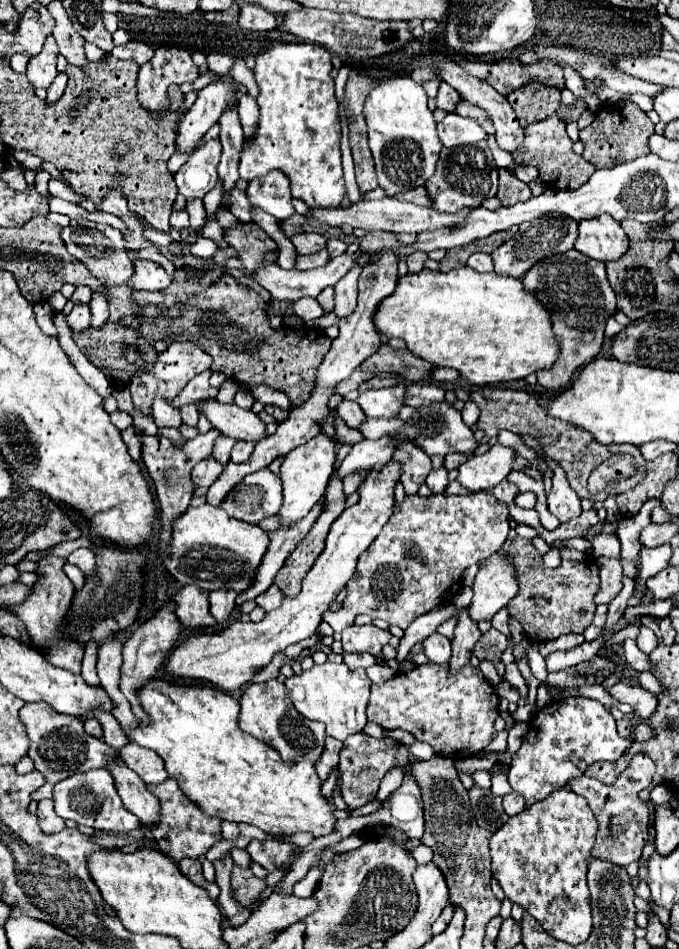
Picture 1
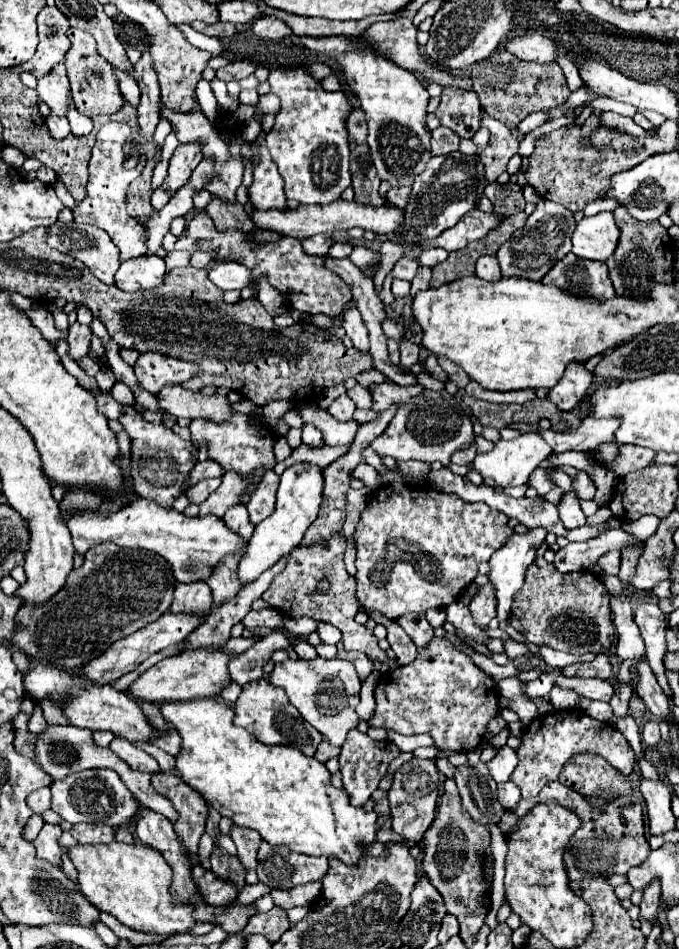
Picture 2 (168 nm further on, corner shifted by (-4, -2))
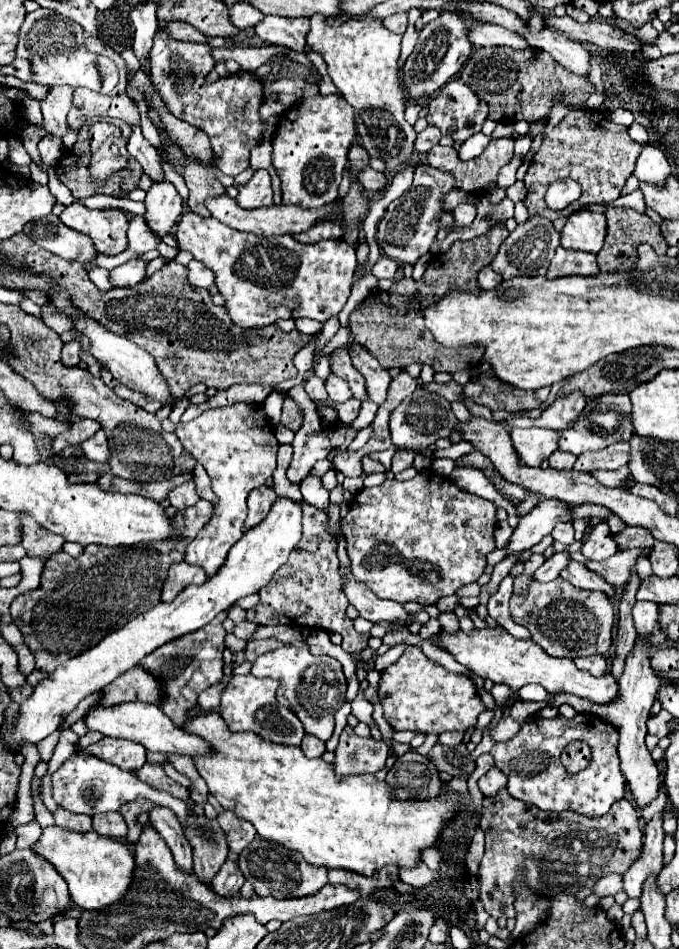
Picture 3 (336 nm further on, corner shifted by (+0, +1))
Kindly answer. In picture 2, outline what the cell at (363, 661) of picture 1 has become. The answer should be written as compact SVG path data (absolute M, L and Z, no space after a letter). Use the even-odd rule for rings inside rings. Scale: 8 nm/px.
M341 650L341 652L337 652L337 658L343 658L343 660L353 662L353 666L355 666L355 670L357 670L361 682L365 682L365 678L367 678L367 676L371 674L371 670L373 670L371 660L369 660L367 656L363 656L361 652L347 652L347 650Z

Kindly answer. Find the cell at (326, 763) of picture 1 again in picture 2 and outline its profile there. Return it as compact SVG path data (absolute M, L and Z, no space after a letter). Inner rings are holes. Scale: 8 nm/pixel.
M323 740L323 742L319 744L319 748L315 750L315 754L313 754L313 756L315 756L319 762L327 762L329 758L339 756L339 752L341 752L341 750L339 750L337 746L331 746L327 740Z

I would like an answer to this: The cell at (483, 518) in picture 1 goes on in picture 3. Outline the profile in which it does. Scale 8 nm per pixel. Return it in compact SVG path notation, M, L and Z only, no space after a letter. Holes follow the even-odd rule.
M419 471L409 481L387 479L379 487L359 491L341 523L357 581L365 583L379 599L431 605L441 597L455 595L457 589L467 583L475 583L481 577L487 565L485 557L495 549L497 507L487 499L461 491L453 481L449 481L449 477L435 471Z

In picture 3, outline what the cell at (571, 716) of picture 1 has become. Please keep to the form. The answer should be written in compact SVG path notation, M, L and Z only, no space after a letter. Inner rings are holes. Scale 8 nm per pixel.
M577 713L573 719L565 719L561 715L553 719L529 719L521 725L513 739L495 743L491 755L495 757L495 765L507 773L507 791L513 797L537 805L543 811L571 809L587 817L599 817L605 815L615 801L625 797L625 777L619 769L617 743L619 733L615 733L611 723L591 713ZM571 741L585 741L593 751L589 767L579 775L567 775L559 761L561 751Z

